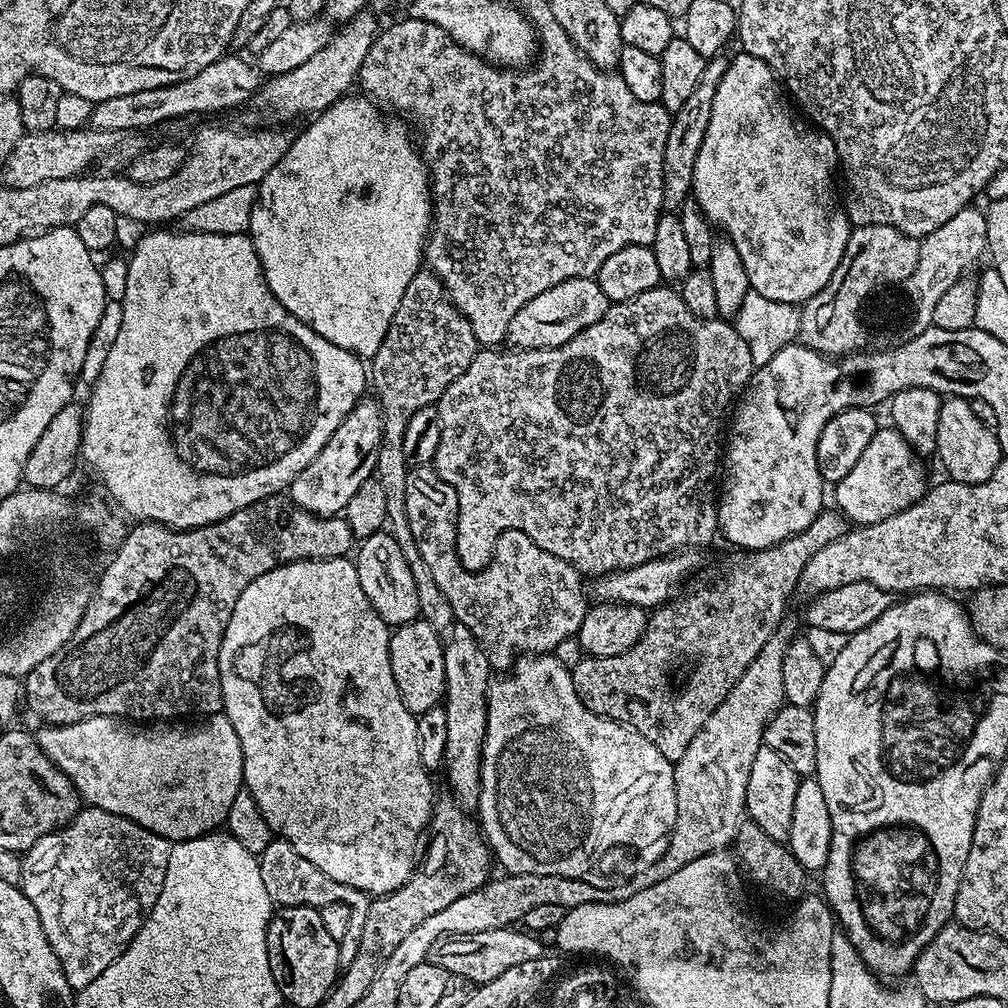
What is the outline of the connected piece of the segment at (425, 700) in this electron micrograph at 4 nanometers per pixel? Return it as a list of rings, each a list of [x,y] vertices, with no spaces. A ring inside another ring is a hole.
[[[417,618],[393,627],[388,638],[388,653],[390,670],[394,670],[394,682],[398,682],[398,694],[402,694],[406,710],[417,717],[443,701],[446,686],[444,646],[441,633],[436,632],[430,622]]]

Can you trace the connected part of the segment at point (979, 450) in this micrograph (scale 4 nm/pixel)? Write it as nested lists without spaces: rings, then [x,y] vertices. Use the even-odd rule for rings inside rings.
[[[948,398],[941,403],[935,455],[940,456],[941,466],[948,471],[947,479],[967,484],[986,482],[1002,459],[994,429],[983,424],[964,398]]]

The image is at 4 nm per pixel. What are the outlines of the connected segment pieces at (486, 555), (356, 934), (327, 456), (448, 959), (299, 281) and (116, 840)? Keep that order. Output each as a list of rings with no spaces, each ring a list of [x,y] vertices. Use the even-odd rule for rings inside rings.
[[[661,286],[659,288],[646,290],[646,294],[638,294],[638,298],[627,300],[621,304],[609,303],[606,314],[601,320],[594,322],[594,326],[586,326],[586,330],[582,330],[577,336],[570,338],[570,342],[566,342],[562,346],[558,346],[557,348],[507,350],[508,352],[500,351],[504,350],[477,351],[476,357],[470,362],[470,366],[466,366],[466,370],[462,375],[458,378],[454,378],[454,382],[450,382],[450,386],[446,386],[446,390],[441,394],[438,401],[440,421],[442,422],[442,442],[438,442],[438,454],[434,461],[434,471],[437,472],[447,484],[454,486],[454,490],[458,494],[458,502],[462,509],[463,523],[472,524],[472,532],[466,533],[465,536],[463,533],[462,538],[457,539],[456,542],[456,553],[460,559],[460,565],[462,565],[467,572],[480,572],[492,561],[493,556],[496,555],[496,543],[498,542],[498,538],[504,532],[521,532],[522,534],[526,534],[535,544],[542,546],[542,550],[546,550],[558,558],[570,562],[584,574],[588,574],[588,572],[596,572],[595,574],[621,572],[627,568],[642,566],[642,562],[657,560],[660,556],[671,556],[687,548],[697,550],[696,548],[702,547],[703,544],[710,543],[712,539],[717,539],[718,525],[716,522],[716,510],[718,507],[718,476],[716,480],[716,471],[718,471],[719,468],[721,471],[722,468],[722,433],[725,431],[726,417],[729,415],[734,401],[737,399],[738,394],[743,393],[744,389],[747,388],[754,371],[754,365],[750,358],[750,346],[746,346],[746,342],[742,342],[738,330],[729,323],[727,319],[708,318],[703,320],[701,317],[697,316],[695,312],[691,312],[691,310],[688,309],[686,302],[682,302],[679,291],[673,290],[668,286]]]
[[[272,838],[272,841],[264,849],[259,849],[258,859],[262,870],[262,883],[266,885],[266,894],[270,894],[273,905],[284,906],[289,903],[288,884],[308,884],[309,898],[307,897],[307,899],[309,901],[325,904],[338,902],[342,906],[346,906],[346,910],[350,910],[350,927],[346,929],[346,938],[342,938],[338,943],[341,965],[345,966],[354,962],[354,954],[358,951],[358,941],[362,939],[362,929],[366,922],[370,903],[370,898],[366,893],[354,886],[334,882],[334,878],[330,878],[330,874],[322,874],[322,870],[318,870],[318,866],[314,866],[314,862],[306,862],[306,858],[302,858],[302,854],[298,854],[298,850],[294,850],[294,846],[290,846],[290,842],[279,838]]]
[[[362,398],[346,414],[342,426],[330,434],[326,446],[318,450],[314,462],[294,478],[290,489],[290,498],[302,510],[315,516],[335,516],[343,513],[346,502],[354,498],[362,482],[373,479],[378,462],[378,446],[382,442],[382,418],[380,405],[375,399]]]
[[[516,926],[478,930],[478,934],[454,934],[434,942],[430,960],[431,963],[445,968],[452,976],[461,976],[473,986],[479,986],[486,982],[496,982],[501,974],[506,974],[521,962],[536,962],[536,959],[546,952],[540,940],[543,939],[539,935]]]
[[[345,94],[325,112],[319,113],[305,132],[295,133],[291,137],[286,154],[282,155],[278,164],[259,182],[247,235],[252,237],[252,245],[258,254],[264,277],[274,298],[278,298],[278,302],[282,302],[282,306],[286,306],[286,310],[294,314],[294,318],[322,334],[326,342],[334,342],[334,346],[342,346],[342,350],[350,350],[361,358],[371,358],[375,356],[378,346],[382,346],[382,338],[386,338],[390,318],[394,318],[394,310],[398,310],[398,302],[402,302],[406,286],[410,286],[417,272],[421,271],[422,261],[426,256],[428,234],[432,230],[432,194],[428,166],[424,163],[417,145],[416,148],[412,145],[407,130],[402,125],[387,120],[383,116],[385,113],[367,95],[352,95]]]
[[[84,806],[66,827],[38,838],[38,842],[23,853],[18,886],[26,898],[34,902],[42,930],[54,954],[58,954],[66,982],[70,982],[74,990],[90,986],[90,982],[94,982],[94,978],[98,978],[106,966],[123,954],[134,934],[138,934],[140,927],[148,921],[150,910],[154,910],[154,902],[158,902],[158,894],[162,894],[162,882],[166,882],[166,866],[171,849],[172,844],[166,837],[138,826],[124,816]]]

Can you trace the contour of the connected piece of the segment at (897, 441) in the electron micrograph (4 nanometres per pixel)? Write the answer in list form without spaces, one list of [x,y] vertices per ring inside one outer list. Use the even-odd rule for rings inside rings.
[[[877,427],[854,470],[834,485],[835,507],[840,515],[853,525],[863,526],[882,522],[882,518],[890,518],[921,500],[930,487],[930,480],[924,477],[924,464],[919,459],[923,460],[895,428]]]

